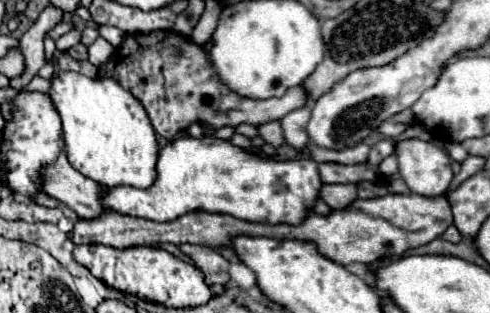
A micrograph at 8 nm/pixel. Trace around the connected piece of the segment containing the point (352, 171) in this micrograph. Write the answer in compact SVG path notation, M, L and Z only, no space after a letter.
M321 163L319 175L323 183L361 183L377 179L379 171L369 163L361 165L337 165L337 163Z

